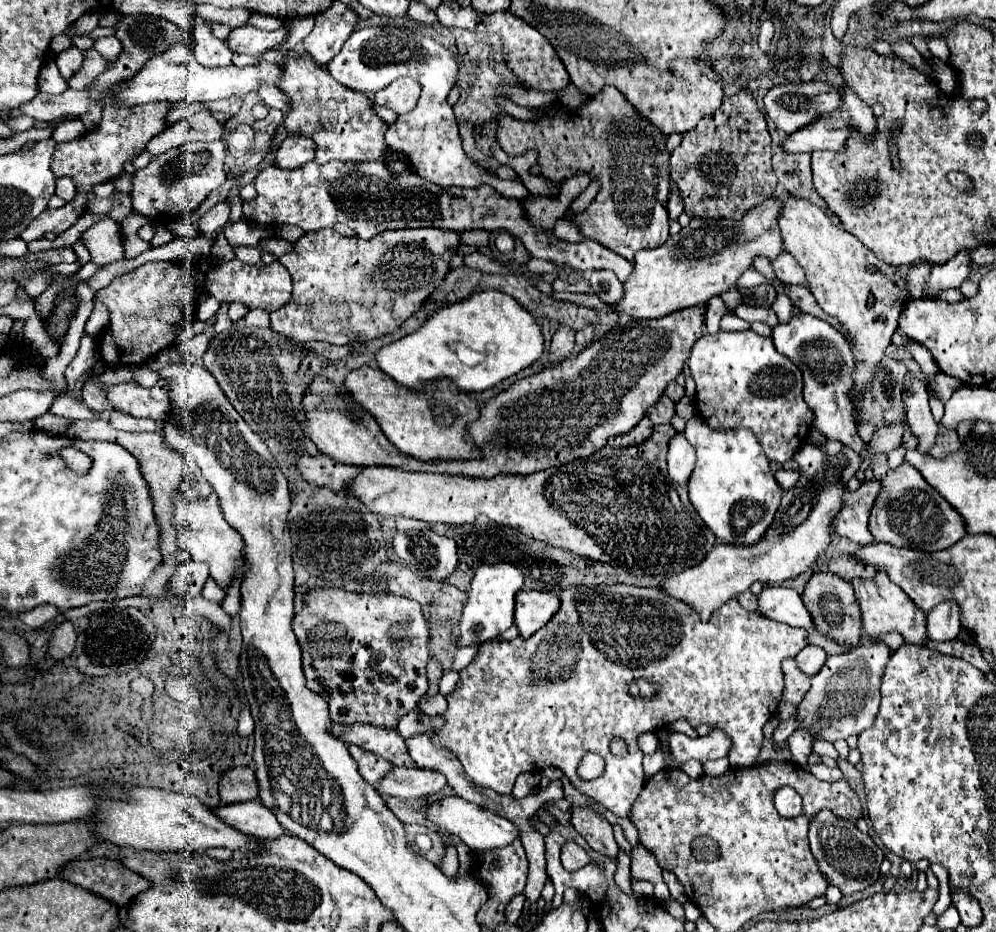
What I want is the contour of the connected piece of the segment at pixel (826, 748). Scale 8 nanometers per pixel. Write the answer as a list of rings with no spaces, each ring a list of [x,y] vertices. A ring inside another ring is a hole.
[[[817,739],[817,741],[811,745],[811,751],[815,751],[817,755],[829,755],[829,757],[833,757],[833,759],[839,759],[839,753],[835,751],[835,747],[833,747],[829,741],[825,741],[825,739]]]

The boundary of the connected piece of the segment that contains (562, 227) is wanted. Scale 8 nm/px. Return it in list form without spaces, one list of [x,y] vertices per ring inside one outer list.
[[[559,219],[555,223],[555,235],[559,239],[571,241],[571,243],[579,243],[581,241],[581,233],[577,231],[577,225],[575,223],[567,223],[567,219]]]

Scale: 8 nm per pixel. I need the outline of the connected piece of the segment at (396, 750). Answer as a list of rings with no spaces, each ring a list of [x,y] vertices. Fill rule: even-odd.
[[[333,723],[331,731],[345,743],[365,747],[367,751],[373,751],[375,755],[387,759],[391,765],[417,767],[415,761],[409,757],[405,739],[399,735],[397,729],[381,729],[357,723],[357,727],[349,727],[349,731],[345,731],[345,727],[337,727],[337,723]]]

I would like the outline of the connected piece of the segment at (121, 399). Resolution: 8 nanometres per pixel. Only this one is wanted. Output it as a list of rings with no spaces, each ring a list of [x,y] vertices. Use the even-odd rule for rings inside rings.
[[[159,379],[153,387],[141,387],[135,381],[119,383],[107,389],[107,399],[117,411],[129,413],[133,417],[167,419],[173,403],[169,391],[173,387],[171,379]]]

